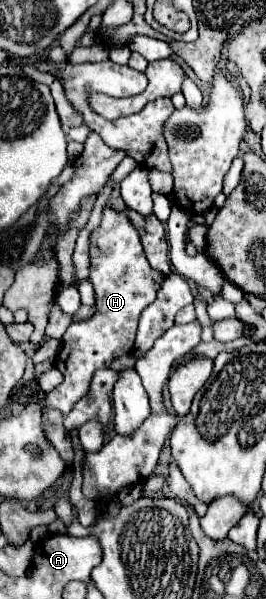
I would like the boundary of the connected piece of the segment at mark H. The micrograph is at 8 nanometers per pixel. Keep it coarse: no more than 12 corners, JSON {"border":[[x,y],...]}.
{"border":[[105,207],[91,235],[95,313],[71,323],[47,403],[67,415],[97,369],[133,353],[165,277]]}

